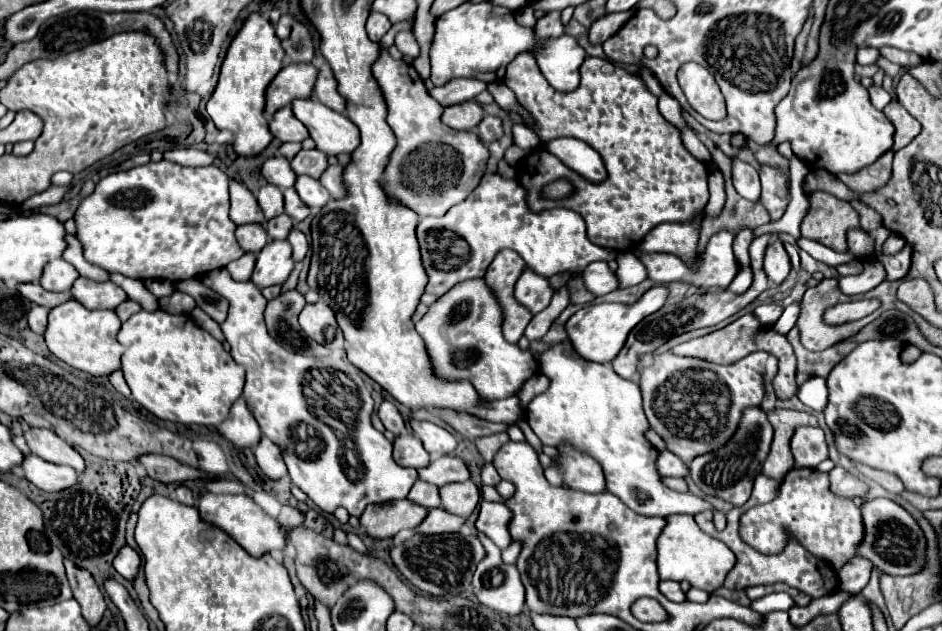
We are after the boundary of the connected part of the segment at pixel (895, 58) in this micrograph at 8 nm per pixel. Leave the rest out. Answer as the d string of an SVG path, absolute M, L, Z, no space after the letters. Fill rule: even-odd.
M881 48L881 56L885 56L887 60L891 60L893 64L899 64L899 66L915 66L915 64L923 62L917 54L903 52L897 48Z

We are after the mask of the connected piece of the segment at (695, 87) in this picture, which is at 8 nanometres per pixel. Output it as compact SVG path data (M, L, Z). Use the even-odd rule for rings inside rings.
M685 63L677 73L677 76L684 76L684 94L707 120L721 120L727 114L725 98L709 70L703 66L697 67Z

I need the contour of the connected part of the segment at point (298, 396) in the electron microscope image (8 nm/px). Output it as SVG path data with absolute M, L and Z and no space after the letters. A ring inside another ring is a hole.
M215 270L209 272L201 278L201 282L221 294L229 302L229 314L227 320L221 324L221 330L231 346L231 356L237 360L237 364L245 366L247 370L247 380L243 388L243 398L259 422L261 434L267 436L273 444L281 448L283 460L287 464L289 476L293 484L297 484L321 510L333 512L337 506L347 508L351 516L361 516L365 506L369 504L383 504L383 502L393 502L393 500L405 500L407 492L417 480L417 470L415 468L401 468L393 462L391 458L391 442L377 432L371 426L371 412L373 412L373 398L365 390L363 378L359 376L359 370L355 368L353 372L347 370L349 390L351 392L339 392L335 382L329 382L329 370L319 370L323 364L331 364L329 360L315 360L311 356L303 356L297 352L289 352L281 348L269 334L263 322L263 310L267 300L263 298L261 290L249 282L235 282L229 272ZM299 376L303 376L303 392L299 392Z

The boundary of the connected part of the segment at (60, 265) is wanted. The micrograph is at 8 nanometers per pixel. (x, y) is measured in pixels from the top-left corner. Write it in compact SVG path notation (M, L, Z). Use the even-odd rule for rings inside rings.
M53 260L43 270L41 286L51 290L51 292L53 290L55 292L65 292L65 290L71 290L71 286L77 278L79 278L79 274L75 272L75 268L71 268L71 264L67 264L65 260Z

